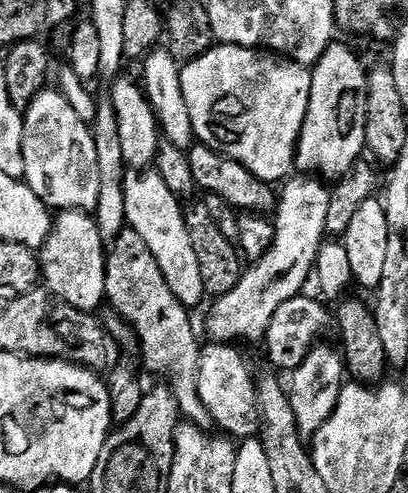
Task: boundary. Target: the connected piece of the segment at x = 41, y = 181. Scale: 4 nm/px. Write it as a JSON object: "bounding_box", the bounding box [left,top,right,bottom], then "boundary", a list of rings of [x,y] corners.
{"bounding_box":[23,91,101,213],"boundary":[[[61,91],[39,92],[23,112],[23,153],[23,180],[48,208],[94,213],[101,194],[95,133],[81,122]]]}

